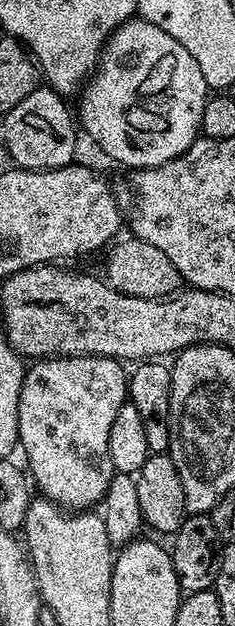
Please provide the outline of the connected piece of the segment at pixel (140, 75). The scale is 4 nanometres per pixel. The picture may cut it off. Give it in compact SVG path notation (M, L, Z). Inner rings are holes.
M131 18L106 39L98 66L77 97L76 120L81 131L98 143L99 150L108 159L129 170L155 168L180 158L180 154L199 139L207 99L204 74L200 74L200 66L196 66L196 58L192 58L172 34L164 34L160 26L141 18Z

